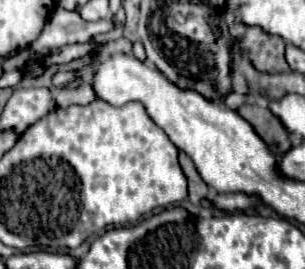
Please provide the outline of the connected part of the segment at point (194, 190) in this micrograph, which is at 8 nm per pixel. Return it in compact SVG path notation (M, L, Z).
M179 152L179 164L181 164L181 168L183 168L183 172L185 172L187 180L189 180L189 200L191 200L191 202L199 202L199 200L207 198L207 196L211 194L211 190L209 190L209 186L201 180L201 176L199 176L199 172L197 172L193 160L191 160L185 152Z

